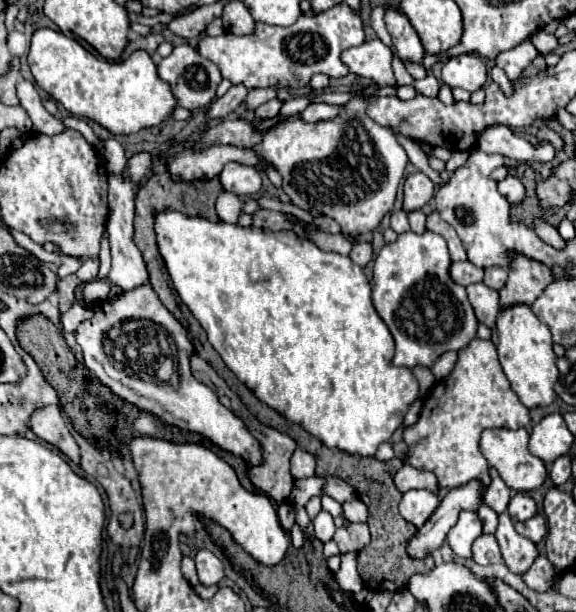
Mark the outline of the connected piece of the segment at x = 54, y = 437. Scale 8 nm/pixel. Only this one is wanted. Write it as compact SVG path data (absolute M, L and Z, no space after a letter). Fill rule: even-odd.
M48 405L46 409L38 409L38 413L34 413L32 431L36 437L58 447L74 463L80 461L80 447L76 445L74 437L70 435L70 429L62 421L60 409L56 405Z

